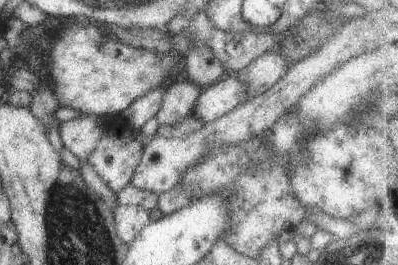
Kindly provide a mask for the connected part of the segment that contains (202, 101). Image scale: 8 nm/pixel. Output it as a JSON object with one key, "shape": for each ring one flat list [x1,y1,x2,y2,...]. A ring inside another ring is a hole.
{"shape":[[224,78,201,90,193,115,204,124,221,118,247,100,247,84,240,78]]}

